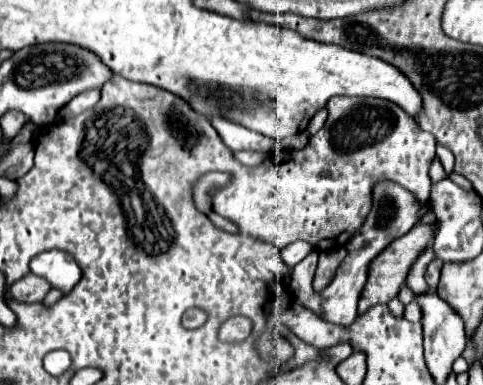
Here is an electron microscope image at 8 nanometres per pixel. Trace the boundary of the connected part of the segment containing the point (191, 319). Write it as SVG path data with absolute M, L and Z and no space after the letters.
M189 310L185 316L183 316L183 324L187 328L197 328L203 324L203 318L207 318L207 314L203 310Z

